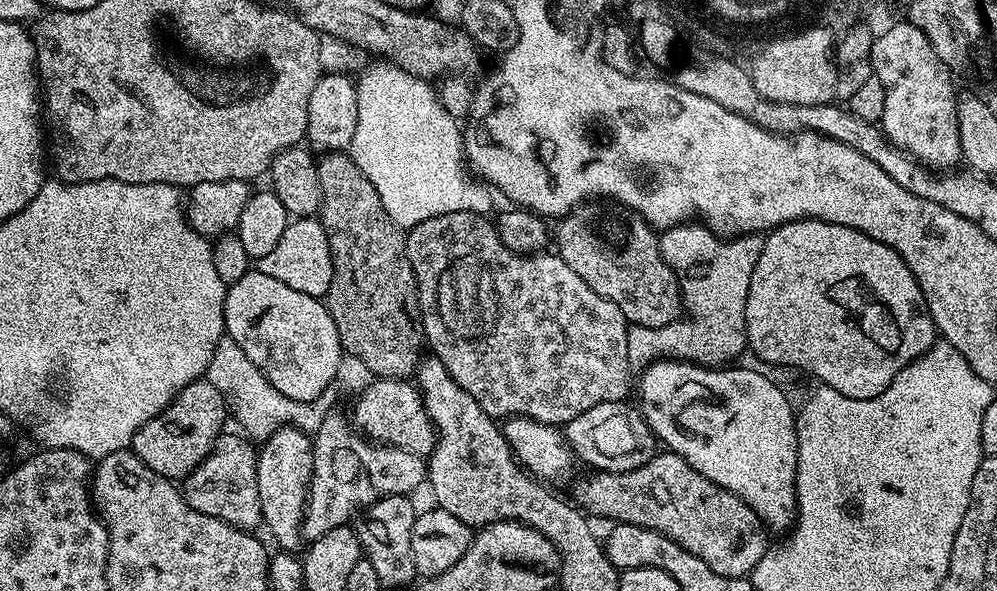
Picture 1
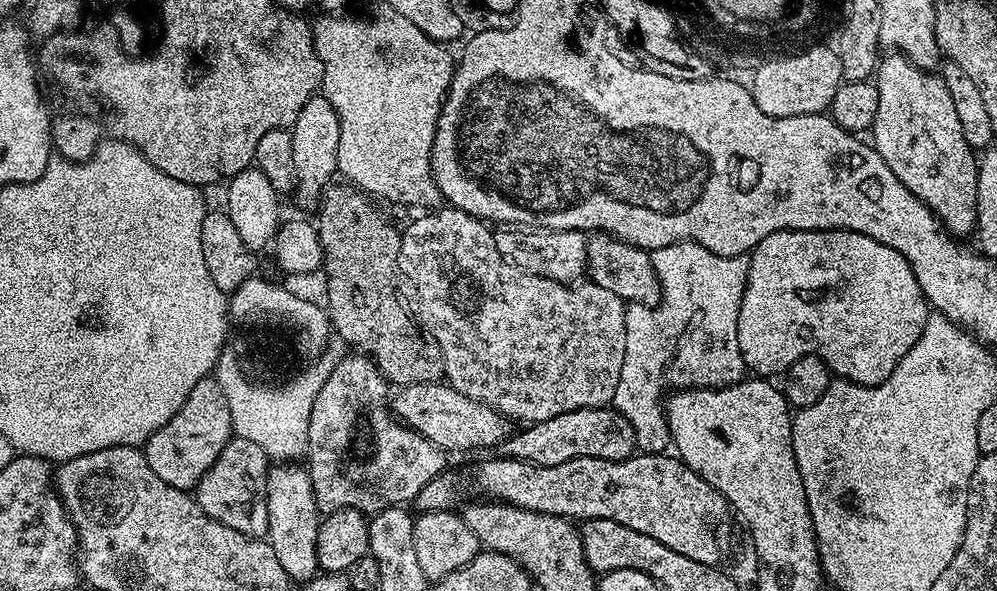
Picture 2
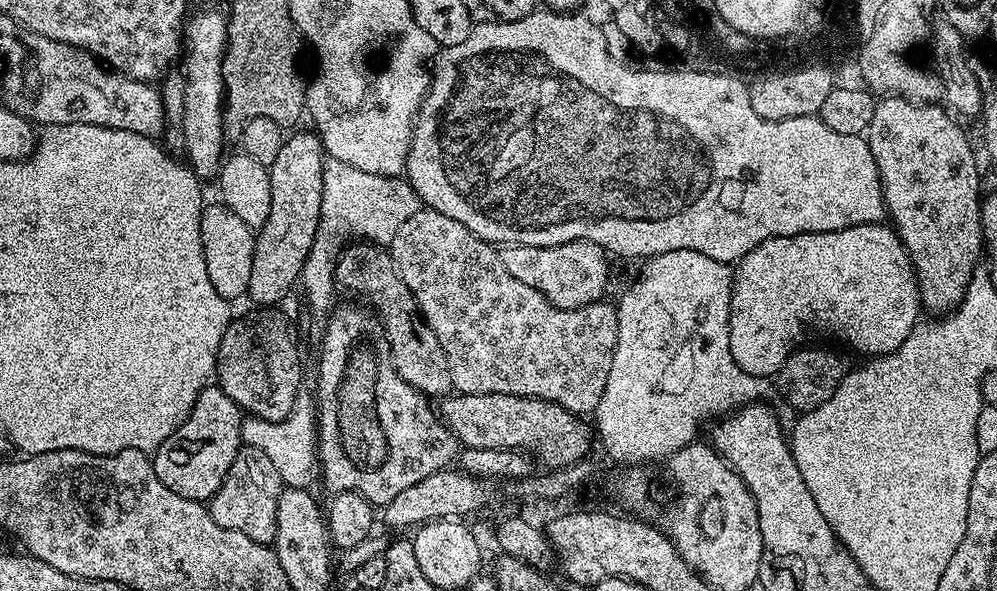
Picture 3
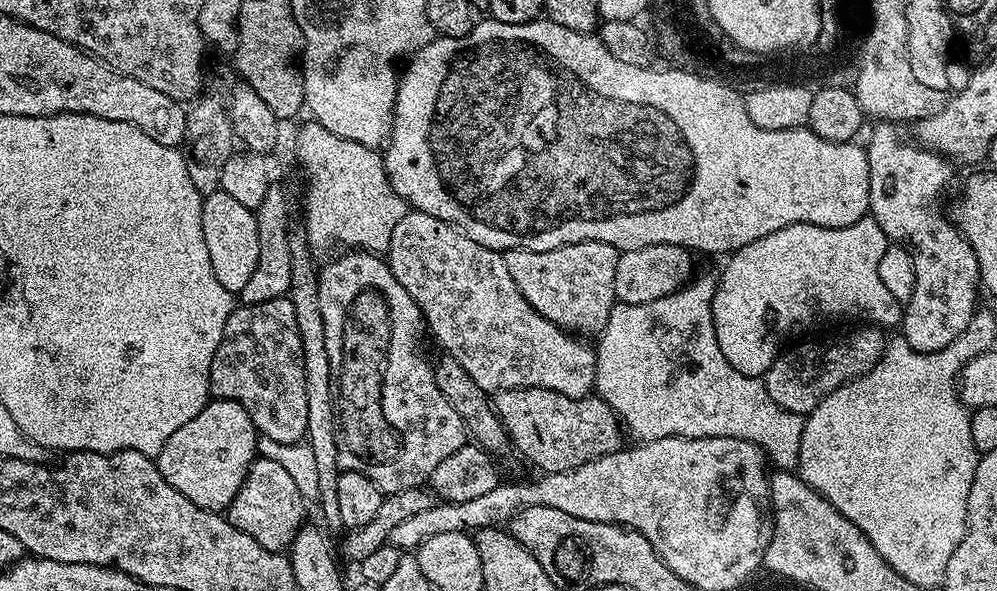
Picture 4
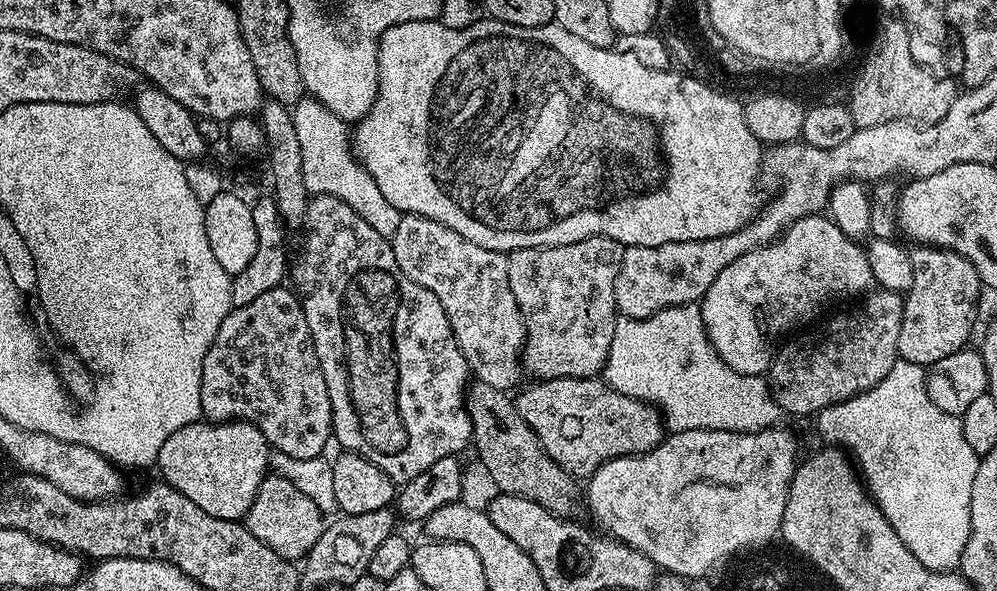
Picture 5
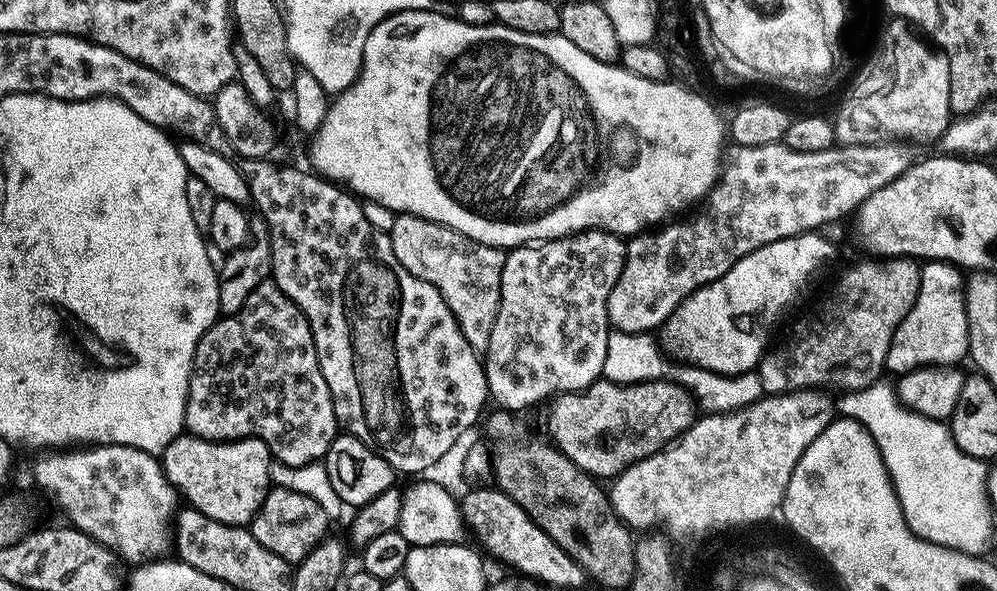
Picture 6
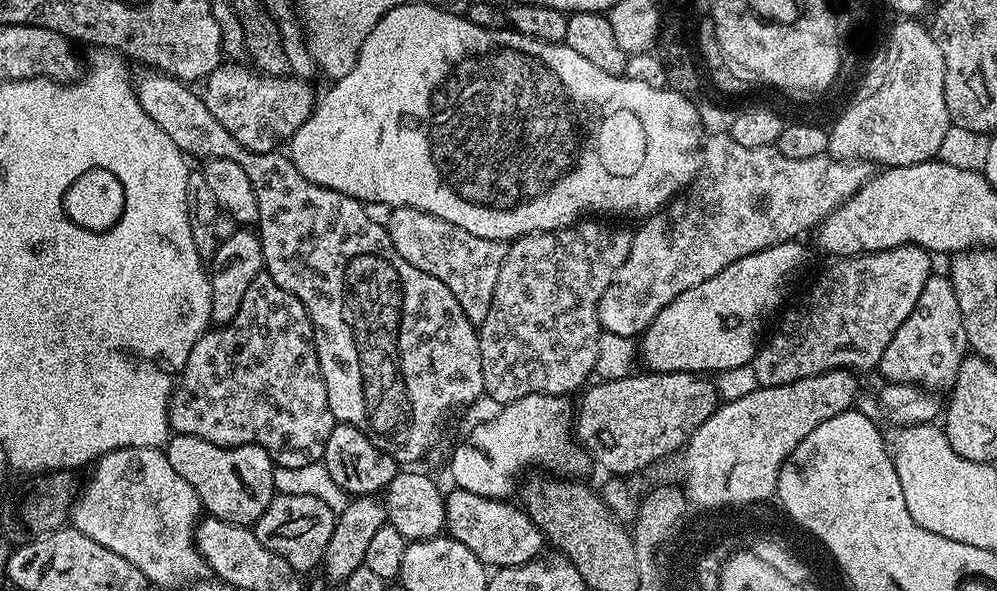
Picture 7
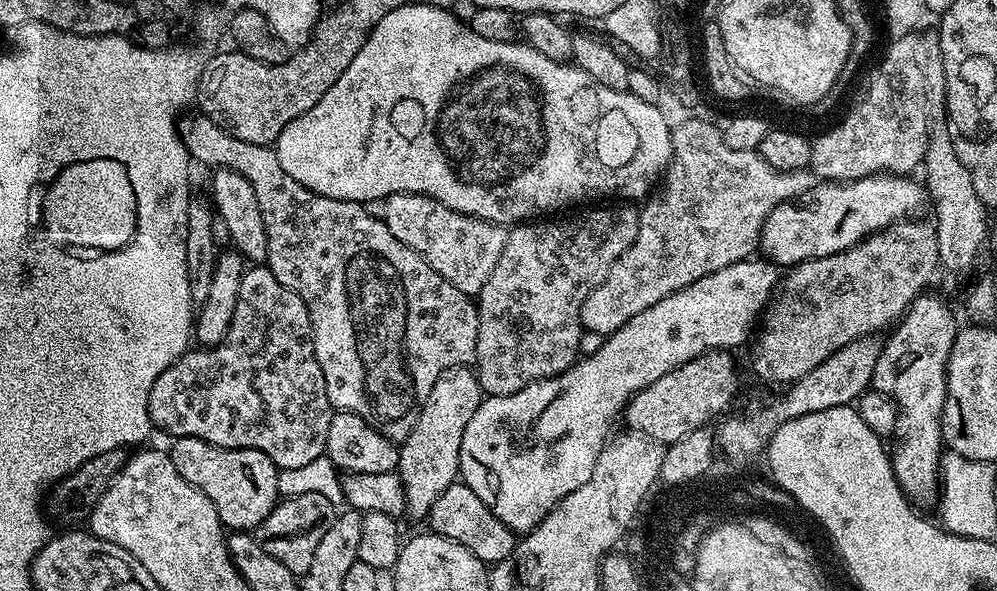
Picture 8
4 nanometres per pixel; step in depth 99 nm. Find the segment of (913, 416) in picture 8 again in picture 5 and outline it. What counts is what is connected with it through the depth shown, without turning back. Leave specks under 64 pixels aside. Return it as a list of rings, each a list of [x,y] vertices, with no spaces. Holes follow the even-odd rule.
[[[916,246],[910,252],[914,282],[904,296],[902,330],[898,330],[899,359],[931,366],[959,352],[969,343],[976,324],[976,303],[980,300],[980,275],[962,254],[945,248]]]

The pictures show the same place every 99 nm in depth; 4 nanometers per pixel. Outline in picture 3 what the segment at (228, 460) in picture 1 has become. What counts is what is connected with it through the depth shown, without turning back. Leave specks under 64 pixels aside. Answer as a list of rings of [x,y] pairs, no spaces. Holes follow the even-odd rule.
[[[242,446],[234,458],[234,466],[230,466],[222,486],[218,486],[206,507],[218,526],[233,528],[246,534],[246,538],[254,538],[254,542],[271,545],[276,538],[278,498],[285,487],[278,470],[274,470],[274,462],[262,450]]]

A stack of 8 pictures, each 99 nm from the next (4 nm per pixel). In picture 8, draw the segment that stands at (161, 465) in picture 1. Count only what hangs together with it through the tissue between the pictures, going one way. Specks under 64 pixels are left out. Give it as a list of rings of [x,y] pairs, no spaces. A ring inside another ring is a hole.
[[[178,436],[171,443],[170,455],[178,474],[214,502],[225,529],[255,530],[276,507],[278,469],[266,454],[249,448],[219,448],[193,436]]]

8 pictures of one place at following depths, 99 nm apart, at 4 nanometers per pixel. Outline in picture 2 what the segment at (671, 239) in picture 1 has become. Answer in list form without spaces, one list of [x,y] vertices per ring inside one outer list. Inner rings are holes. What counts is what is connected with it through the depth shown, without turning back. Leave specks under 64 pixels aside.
[[[692,240],[653,248],[650,255],[660,283],[661,301],[655,306],[629,303],[626,307],[626,354],[611,407],[621,412],[632,427],[641,453],[663,453],[670,444],[664,405],[669,393],[686,388],[725,388],[745,379],[744,359],[738,346],[738,310],[742,310],[749,257],[714,254]]]

